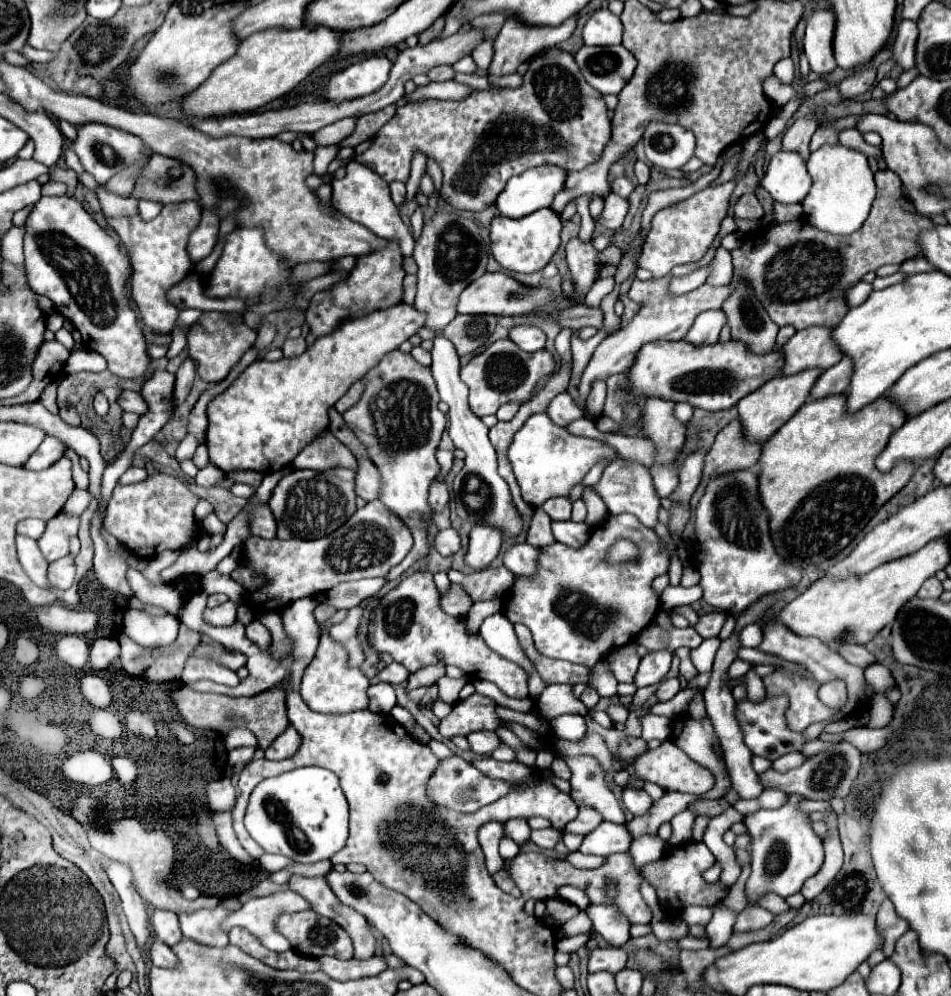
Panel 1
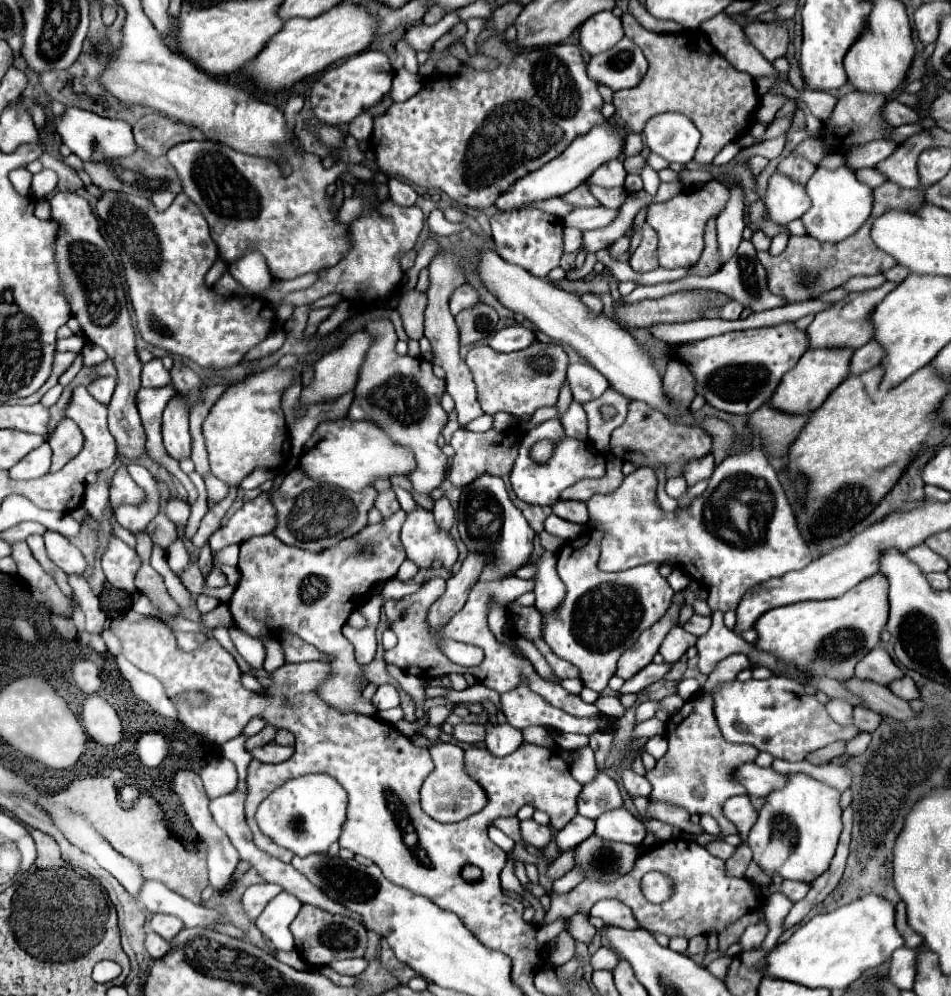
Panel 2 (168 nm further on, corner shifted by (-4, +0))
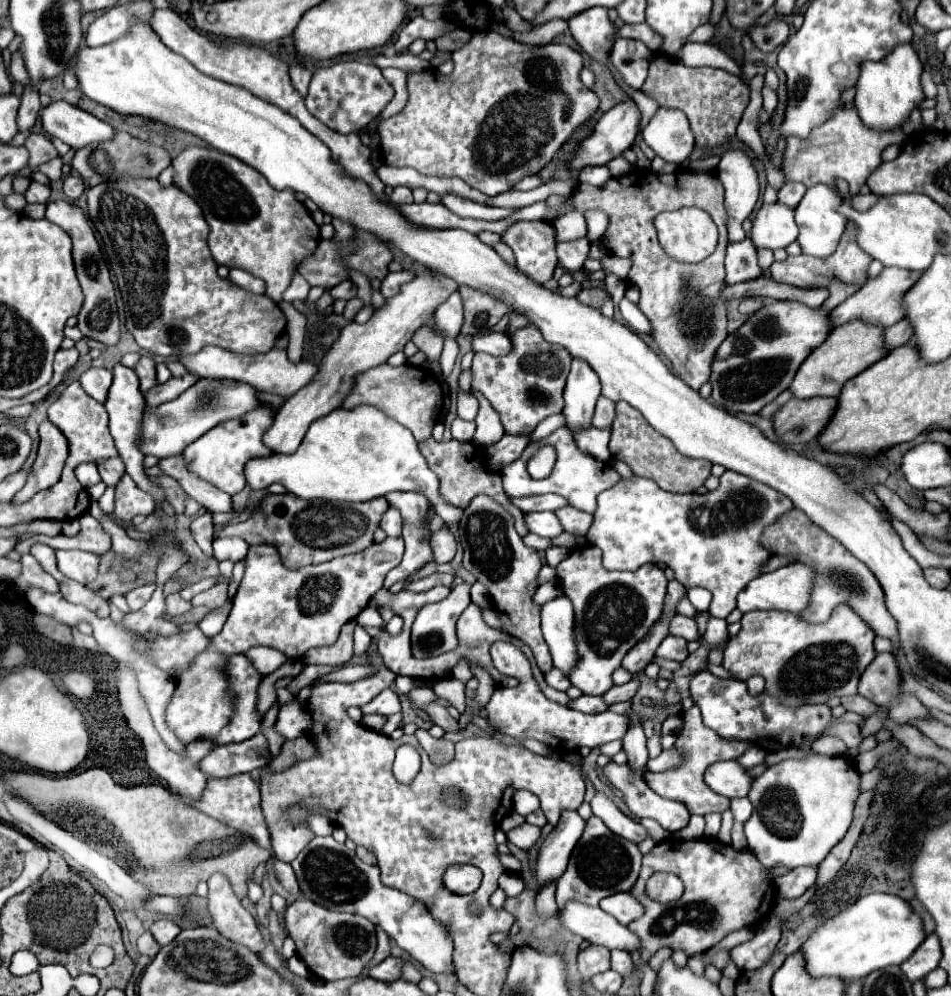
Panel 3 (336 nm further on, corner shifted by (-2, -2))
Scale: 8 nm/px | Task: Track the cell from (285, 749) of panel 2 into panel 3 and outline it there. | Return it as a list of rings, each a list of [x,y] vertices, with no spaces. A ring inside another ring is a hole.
[[[257,733],[255,737],[241,743],[217,745],[217,749],[201,759],[199,767],[209,777],[231,777],[239,773],[251,773],[253,769],[265,767],[267,763],[267,739]]]

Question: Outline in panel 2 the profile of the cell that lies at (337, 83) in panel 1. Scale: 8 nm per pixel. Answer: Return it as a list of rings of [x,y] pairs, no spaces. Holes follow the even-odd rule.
[[[363,51],[351,59],[347,59],[343,65],[329,69],[311,89],[311,109],[315,115],[329,123],[329,125],[341,125],[355,119],[361,111],[369,109],[385,93],[391,91],[393,81],[393,67],[385,53],[381,51]]]

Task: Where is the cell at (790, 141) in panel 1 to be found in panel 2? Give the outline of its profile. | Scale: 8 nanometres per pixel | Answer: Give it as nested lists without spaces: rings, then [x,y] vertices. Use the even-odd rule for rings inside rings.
[[[791,153],[791,155],[787,155],[781,163],[779,163],[779,171],[781,173],[785,173],[785,175],[789,175],[791,179],[795,179],[795,181],[799,181],[799,183],[807,183],[809,181],[809,177],[813,175],[813,171],[815,171],[815,165],[811,163],[811,161],[807,161],[805,157],[801,157],[801,155],[797,155],[797,153]]]

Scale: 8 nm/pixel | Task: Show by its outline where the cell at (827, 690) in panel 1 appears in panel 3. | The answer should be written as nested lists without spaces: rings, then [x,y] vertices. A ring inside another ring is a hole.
[[[837,723],[827,733],[837,735],[839,739],[843,739],[845,745],[847,745],[847,749],[857,749],[861,745],[861,741],[863,741],[861,729],[855,723]]]

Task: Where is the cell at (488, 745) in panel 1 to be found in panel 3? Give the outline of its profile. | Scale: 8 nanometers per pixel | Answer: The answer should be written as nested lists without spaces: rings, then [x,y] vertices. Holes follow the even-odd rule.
[[[433,701],[433,703],[429,703],[427,707],[425,707],[425,713],[427,713],[427,717],[435,723],[435,725],[439,725],[439,727],[443,727],[445,731],[455,731],[455,729],[459,729],[459,723],[449,715],[449,711],[447,711],[447,707],[443,707],[443,705],[439,705],[437,701]]]

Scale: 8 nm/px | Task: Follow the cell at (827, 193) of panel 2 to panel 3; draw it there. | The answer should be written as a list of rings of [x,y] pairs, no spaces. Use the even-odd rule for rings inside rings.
[[[815,185],[815,187],[807,189],[805,197],[801,199],[799,207],[795,209],[795,221],[797,221],[797,227],[799,227],[797,243],[801,245],[801,251],[805,255],[829,257],[837,249],[837,243],[839,243],[839,239],[845,231],[845,217],[841,217],[835,211],[841,203],[843,201],[837,197],[837,193],[827,185]]]

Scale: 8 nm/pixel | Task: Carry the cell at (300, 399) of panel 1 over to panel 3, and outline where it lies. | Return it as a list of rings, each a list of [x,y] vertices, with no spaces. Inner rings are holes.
[[[257,407],[251,413],[247,413],[241,419],[233,419],[233,421],[225,421],[221,425],[217,425],[215,429],[207,431],[203,437],[199,437],[199,441],[193,441],[185,451],[183,451],[183,459],[189,467],[189,471],[193,471],[195,475],[199,475],[203,481],[215,485],[217,489],[235,495],[239,491],[243,491],[245,487],[245,475],[243,475],[243,465],[249,459],[255,457],[267,457],[271,451],[263,445],[261,437],[263,433],[271,427],[273,423],[273,411],[269,407]]]

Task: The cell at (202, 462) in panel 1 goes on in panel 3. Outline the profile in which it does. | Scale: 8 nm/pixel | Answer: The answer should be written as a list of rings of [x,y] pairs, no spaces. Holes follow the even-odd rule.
[[[217,537],[213,539],[213,549],[217,561],[241,561],[247,555],[249,545],[241,537]]]

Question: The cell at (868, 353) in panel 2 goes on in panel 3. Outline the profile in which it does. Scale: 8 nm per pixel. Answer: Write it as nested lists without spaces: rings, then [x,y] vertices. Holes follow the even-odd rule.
[[[903,319],[899,323],[895,323],[895,325],[885,329],[885,341],[887,341],[889,349],[901,347],[909,339],[911,339],[911,325],[907,325],[907,321],[903,321]]]

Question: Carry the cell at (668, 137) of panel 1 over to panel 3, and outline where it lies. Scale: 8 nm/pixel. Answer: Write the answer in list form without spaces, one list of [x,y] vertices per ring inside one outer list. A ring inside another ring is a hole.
[[[659,107],[641,135],[661,159],[671,163],[683,163],[695,145],[689,121],[679,109]]]

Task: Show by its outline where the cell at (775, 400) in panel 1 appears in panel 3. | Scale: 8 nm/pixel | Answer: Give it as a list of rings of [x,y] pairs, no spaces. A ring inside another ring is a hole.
[[[851,321],[851,325],[839,325],[839,329],[833,329],[827,341],[805,359],[789,389],[799,399],[839,397],[847,379],[857,377],[859,371],[865,371],[885,355],[887,349],[883,349],[883,329],[875,329],[875,325],[863,325],[863,321]]]

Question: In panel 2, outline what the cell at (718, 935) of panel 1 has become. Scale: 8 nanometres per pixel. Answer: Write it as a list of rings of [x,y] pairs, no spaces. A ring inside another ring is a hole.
[[[721,955],[721,957],[713,959],[713,961],[707,965],[707,971],[709,971],[709,973],[713,973],[715,977],[723,979],[723,977],[725,977],[725,973],[727,973],[729,963],[731,963],[731,957],[729,957],[729,955]]]

